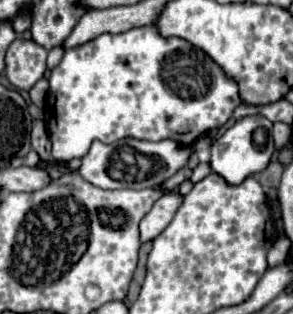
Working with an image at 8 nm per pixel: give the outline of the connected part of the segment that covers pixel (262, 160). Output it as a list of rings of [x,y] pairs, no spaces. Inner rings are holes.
[[[260,114],[246,116],[238,120],[232,128],[228,128],[214,144],[212,144],[212,158],[210,158],[210,168],[214,174],[222,176],[226,184],[238,186],[242,184],[248,176],[254,176],[270,164],[272,156],[276,152],[274,140],[272,140],[272,122]]]

